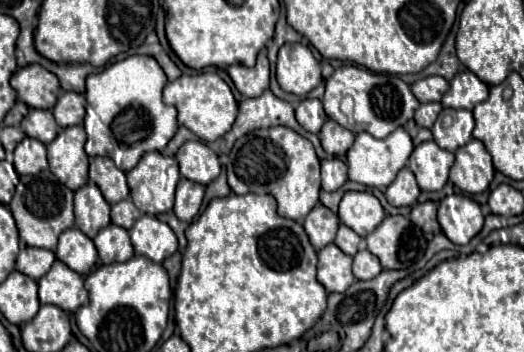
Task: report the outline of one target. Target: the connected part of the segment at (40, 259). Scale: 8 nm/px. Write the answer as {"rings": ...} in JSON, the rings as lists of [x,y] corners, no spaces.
{"rings":[[[23,247],[17,257],[17,269],[37,281],[51,269],[53,261],[55,261],[55,253],[49,249]]]}

